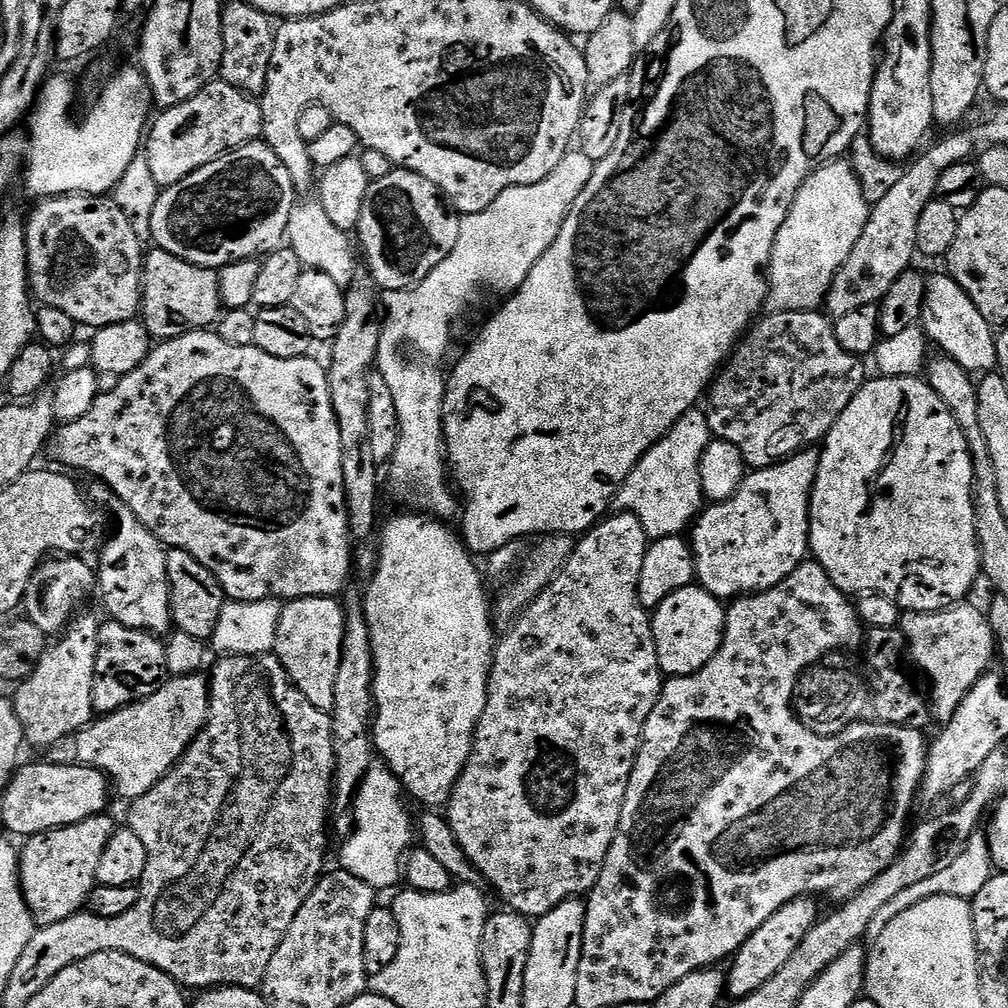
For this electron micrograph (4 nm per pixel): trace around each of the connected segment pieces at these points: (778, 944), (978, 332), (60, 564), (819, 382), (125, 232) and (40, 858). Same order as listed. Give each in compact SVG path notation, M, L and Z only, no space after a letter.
M803 896L794 902L786 902L782 910L770 914L746 942L736 951L735 956L731 957L730 963L726 968L726 992L729 997L739 998L754 994L754 990L759 990L765 982L770 982L778 970L782 970L782 965L794 954L798 946L802 946L802 938L810 934L810 930L815 926L818 913L816 913L815 899Z
M941 274L927 277L922 331L935 347L936 344L940 347L937 349L943 355L954 358L954 362L958 362L967 372L988 374L996 368L996 332L986 318L978 314L978 306L970 302L966 290L962 290L952 276Z
M48 558L36 568L34 582L28 585L22 601L23 611L28 611L27 619L38 631L45 634L60 634L77 615L79 604L93 599L96 587L96 568L88 565L84 558Z
M823 311L772 312L771 314L761 315L749 327L743 339L732 349L731 356L728 357L726 363L721 367L706 393L706 404L708 400L706 415L709 433L715 439L730 442L730 446L734 446L742 454L745 465L749 469L768 468L781 460L787 460L788 457L793 456L798 451L809 446L819 445L824 437L828 435L829 430L834 426L834 422L838 422L842 410L846 410L846 406L850 406L850 398L854 398L854 394L858 394L860 387L866 383L864 364L865 361L861 357L842 350L842 346L838 343L838 338L836 337L836 325Z
M69 194L66 196L50 196L39 201L40 204L33 210L32 216L27 217L24 238L26 250L28 251L28 286L37 301L45 308L57 308L62 314L70 314L77 326L88 327L88 330L105 328L118 322L137 319L140 311L140 295L144 292L144 257L146 255L145 245L134 234L134 226L130 226L130 218L116 205L115 199L103 196L82 196Z
M101 814L77 824L34 834L23 841L24 849L21 847L18 852L20 893L39 927L62 922L87 905L90 894L98 886L96 875L98 862L102 862L102 850L106 850L106 842L110 842L117 827L117 821L112 821L108 814Z

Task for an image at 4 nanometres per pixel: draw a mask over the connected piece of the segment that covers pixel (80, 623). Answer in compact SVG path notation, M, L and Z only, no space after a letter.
M77 615L67 625L66 634L57 644L49 643L40 656L40 661L19 685L14 695L16 713L22 722L24 739L29 745L47 750L62 738L91 724L94 719L92 695L96 677L96 659L100 641L100 624L92 616Z

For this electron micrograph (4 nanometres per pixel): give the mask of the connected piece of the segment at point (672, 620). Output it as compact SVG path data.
M699 586L674 590L674 594L667 596L654 609L650 616L652 633L660 670L665 677L689 676L702 670L702 666L714 658L724 637L725 611L725 605L721 601Z

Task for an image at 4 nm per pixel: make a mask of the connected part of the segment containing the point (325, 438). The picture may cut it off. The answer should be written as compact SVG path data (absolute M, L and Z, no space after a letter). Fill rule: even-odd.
M197 330L171 337L157 343L133 372L121 376L114 390L100 393L94 406L90 406L82 418L59 425L46 445L47 455L65 464L60 465L65 469L77 468L80 472L97 476L100 479L97 481L103 482L109 493L115 499L117 496L128 507L125 509L139 518L142 526L156 535L161 544L186 550L186 554L202 562L202 566L206 566L206 570L218 578L228 600L287 602L307 596L339 597L349 587L348 575L352 568L354 572L354 537L348 529L346 490L342 482L342 434L338 434L334 402L330 402L328 370L323 363L312 359L311 355L274 358L274 354L266 354L255 346L230 346L230 342L212 330Z

